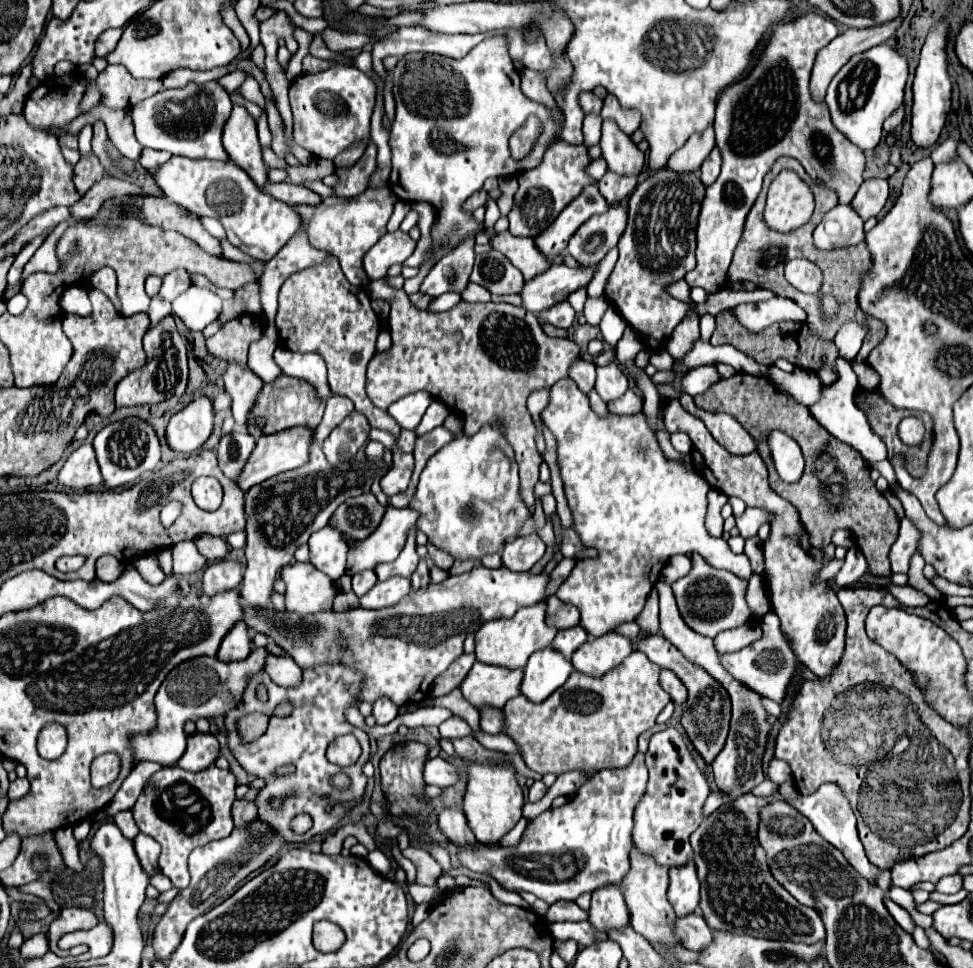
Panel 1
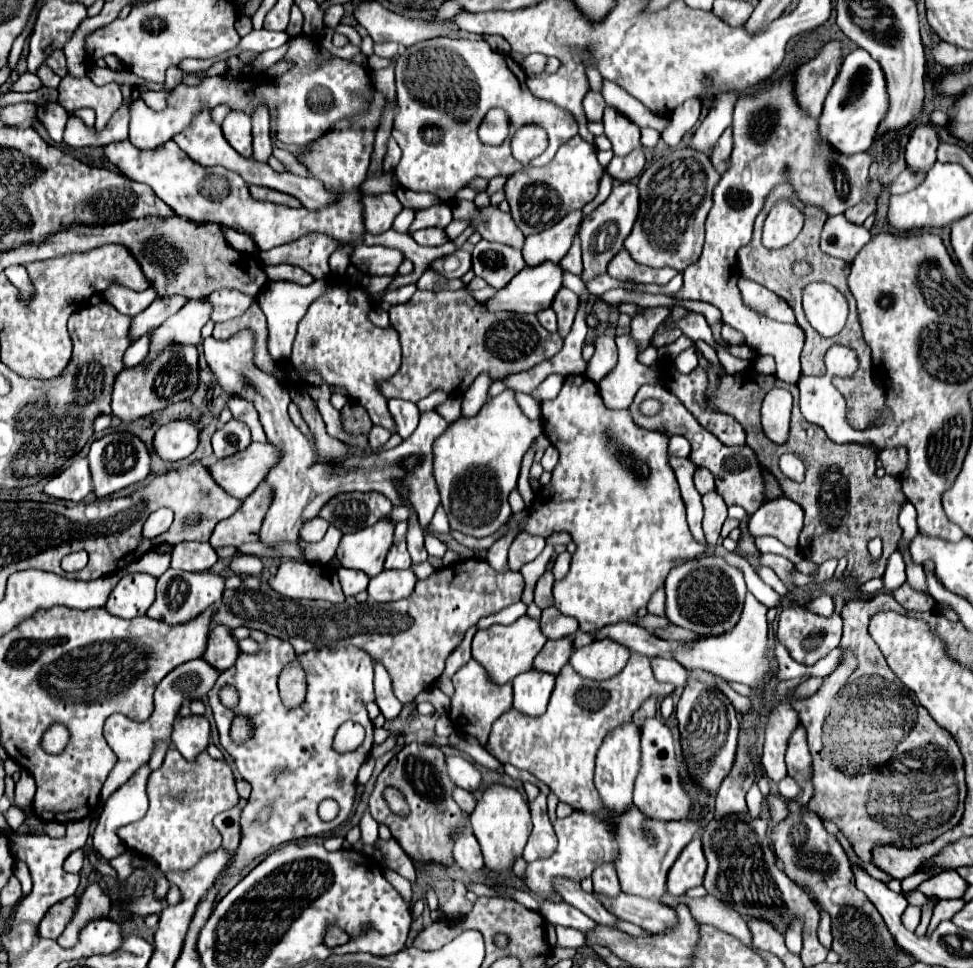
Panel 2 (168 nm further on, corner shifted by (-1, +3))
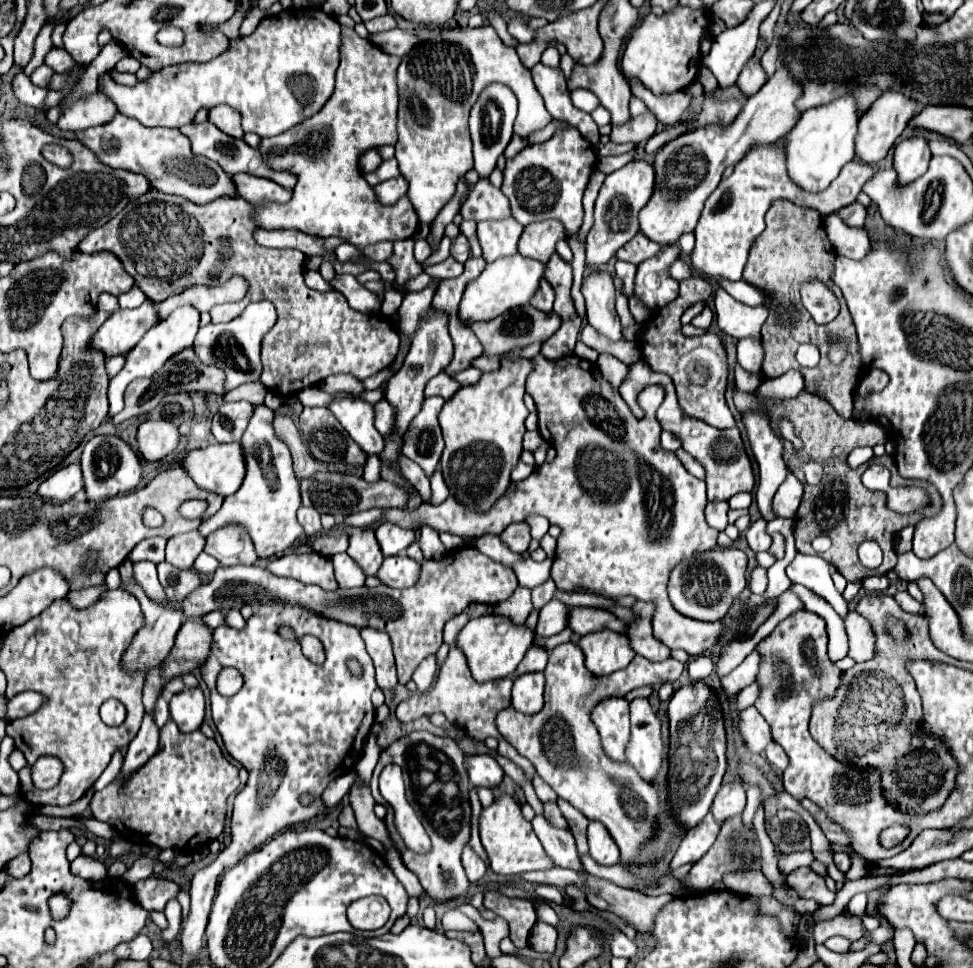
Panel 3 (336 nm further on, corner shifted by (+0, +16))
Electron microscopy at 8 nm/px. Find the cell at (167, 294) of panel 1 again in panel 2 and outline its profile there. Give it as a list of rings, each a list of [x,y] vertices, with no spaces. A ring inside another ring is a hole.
[[[167,297],[163,301],[155,299],[143,313],[139,313],[129,329],[129,341],[135,343],[139,337],[155,331],[163,325],[165,319],[169,319],[173,313],[177,313],[187,303],[185,297]]]

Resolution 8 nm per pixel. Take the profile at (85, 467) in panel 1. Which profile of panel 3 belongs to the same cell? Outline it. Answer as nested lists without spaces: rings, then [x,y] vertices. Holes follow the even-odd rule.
[[[68,464],[64,468],[60,468],[58,472],[54,472],[50,478],[46,478],[40,484],[38,494],[52,502],[66,502],[82,488],[84,488],[84,484],[82,484],[80,464]]]

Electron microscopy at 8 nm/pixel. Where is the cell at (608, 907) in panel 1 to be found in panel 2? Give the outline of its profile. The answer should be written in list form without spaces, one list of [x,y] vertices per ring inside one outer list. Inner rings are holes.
[[[603,863],[593,871],[593,889],[595,893],[607,895],[607,897],[615,897],[619,895],[621,887],[619,887],[619,879],[615,873],[615,865],[613,863]]]

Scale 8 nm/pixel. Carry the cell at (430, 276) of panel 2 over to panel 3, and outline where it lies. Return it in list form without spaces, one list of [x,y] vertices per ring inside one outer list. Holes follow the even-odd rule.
[[[452,256],[446,258],[444,262],[440,264],[434,264],[434,266],[424,266],[424,272],[434,276],[434,278],[456,278],[460,276],[464,270],[464,266],[460,262],[456,262]]]

